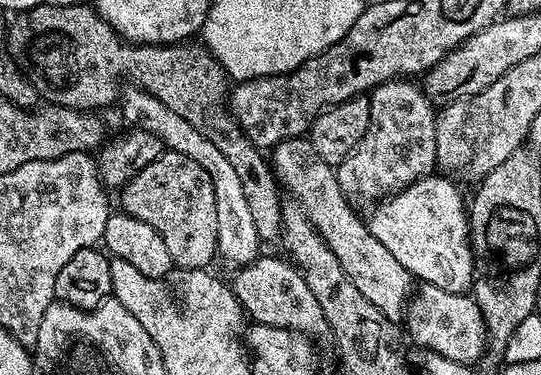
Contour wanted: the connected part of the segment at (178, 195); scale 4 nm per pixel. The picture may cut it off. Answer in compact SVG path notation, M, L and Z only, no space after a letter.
M164 150L162 155L156 157L149 165L145 165L145 169L141 169L137 173L137 177L133 177L133 181L129 181L123 186L121 195L123 195L122 210L126 214L137 217L137 221L145 221L145 225L153 225L153 229L157 229L157 233L161 233L161 241L165 241L165 246L169 249L169 257L176 268L207 269L212 266L211 262L216 262L219 249L217 245L217 201L213 197L213 181L209 181L209 173L205 173L205 169L201 169L201 165L197 165L197 161L193 161L176 151Z

